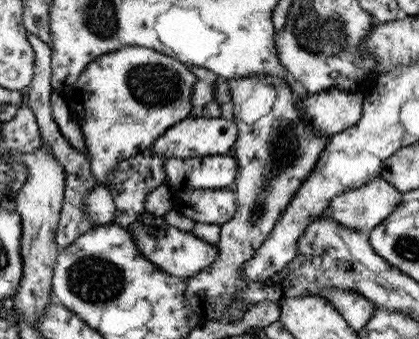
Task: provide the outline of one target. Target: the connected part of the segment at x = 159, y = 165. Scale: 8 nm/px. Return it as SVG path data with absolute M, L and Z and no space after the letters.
M149 147L133 157L118 161L104 182L115 206L112 223L126 228L145 212L143 204L146 194L166 181L163 169L165 161L165 158L152 154Z

